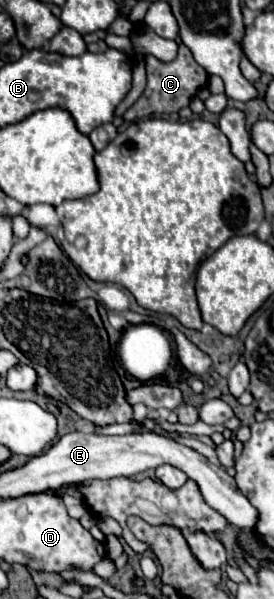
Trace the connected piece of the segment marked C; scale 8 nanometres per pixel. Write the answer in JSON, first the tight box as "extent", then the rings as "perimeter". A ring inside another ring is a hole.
{"extent":[124,44,208,122],"perimeter":[[[180,44],[178,48],[178,56],[172,62],[162,62],[154,56],[146,56],[146,72],[148,72],[148,86],[142,92],[142,96],[136,100],[136,104],[132,108],[128,108],[128,112],[124,114],[126,122],[136,122],[140,118],[146,118],[150,114],[168,114],[168,112],[178,112],[180,108],[188,106],[190,98],[208,82],[208,74],[206,70],[192,58],[192,52],[188,50],[188,46]]]}

